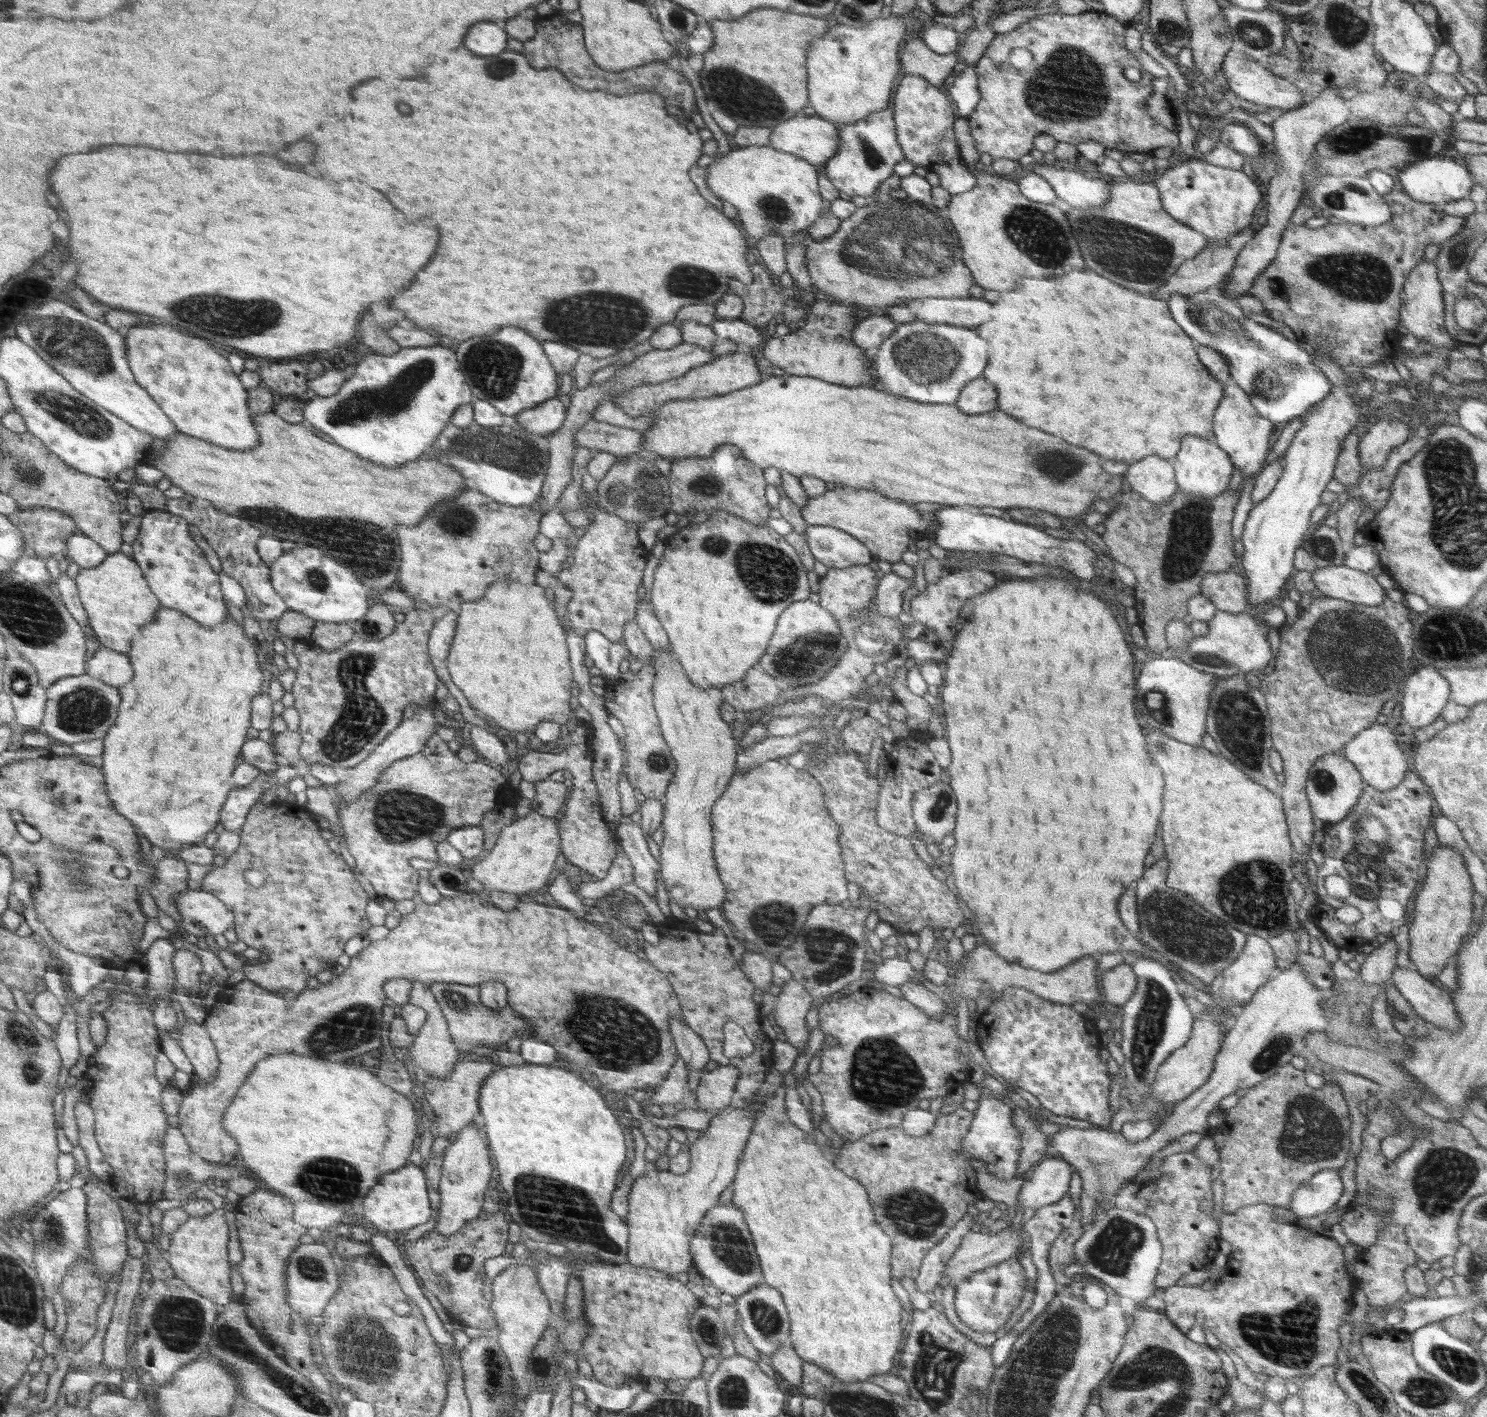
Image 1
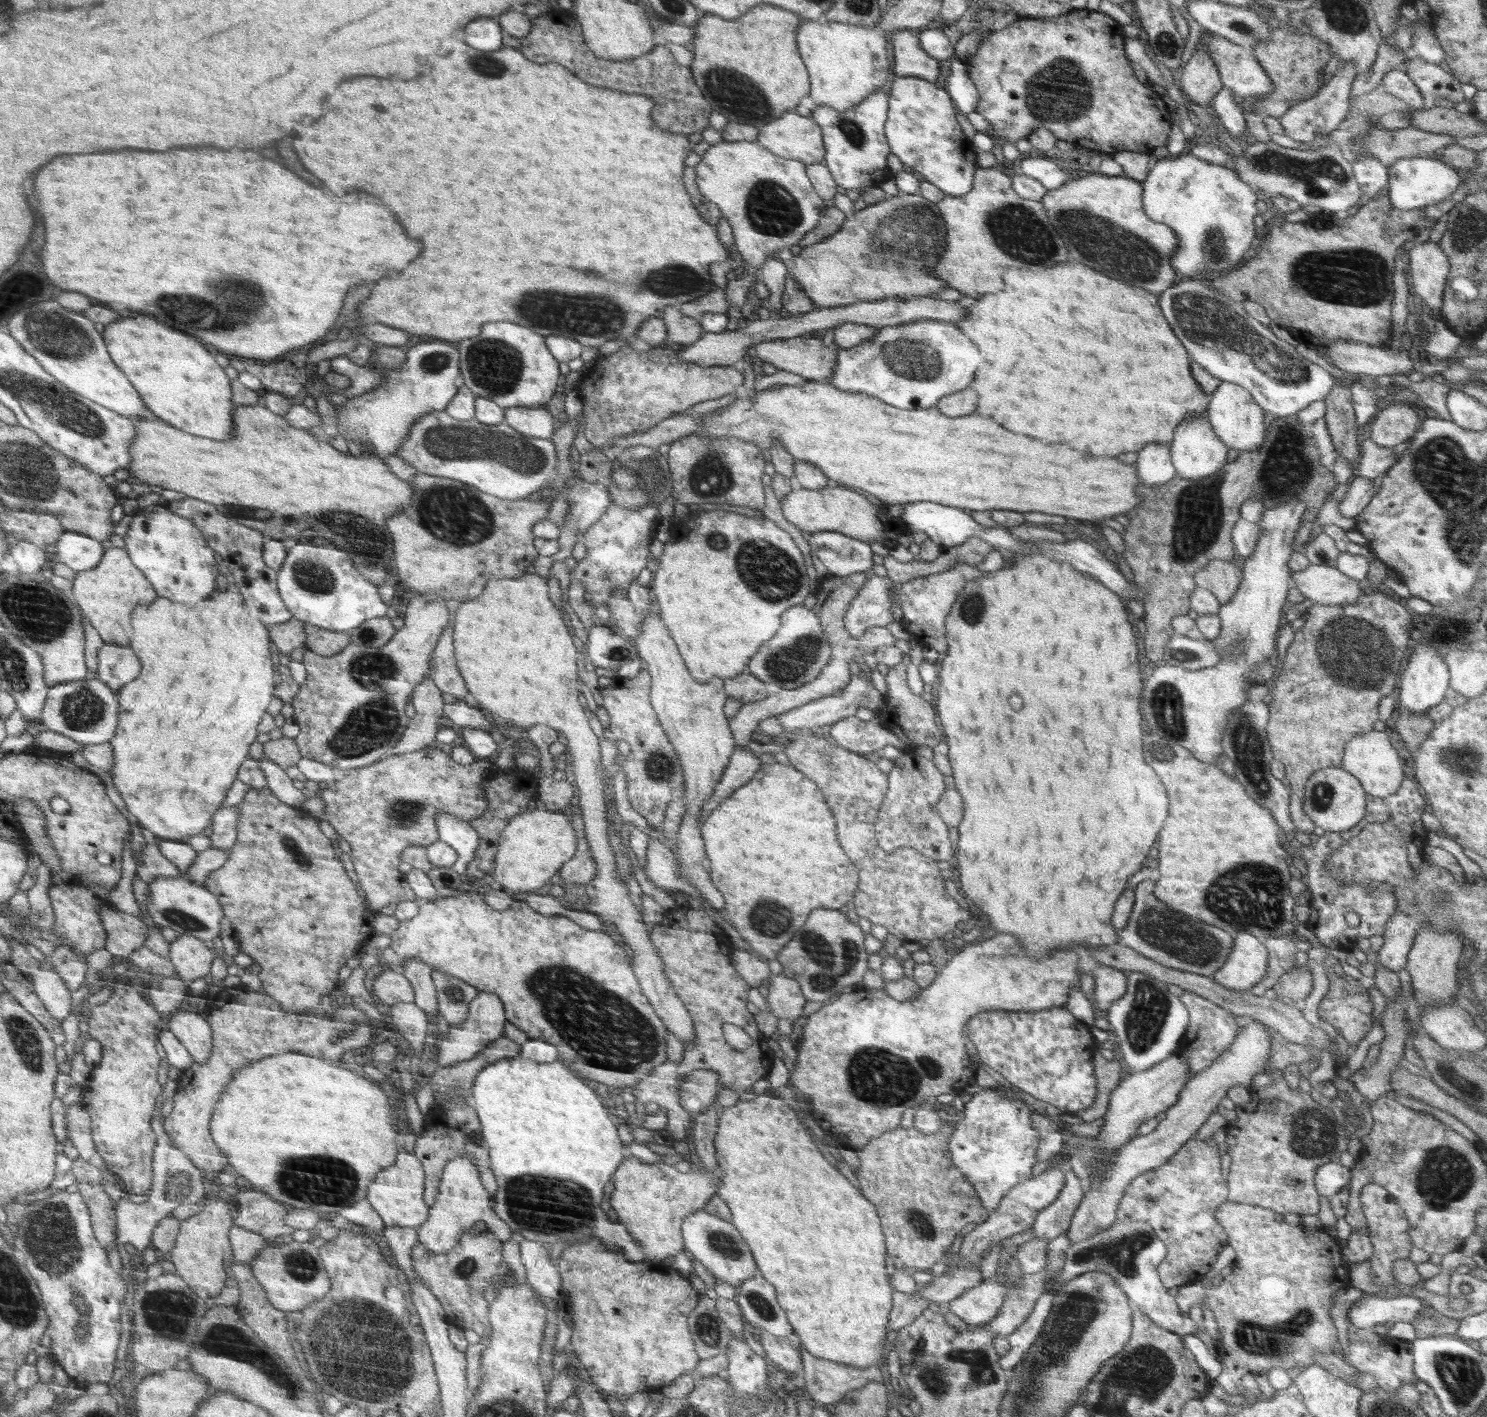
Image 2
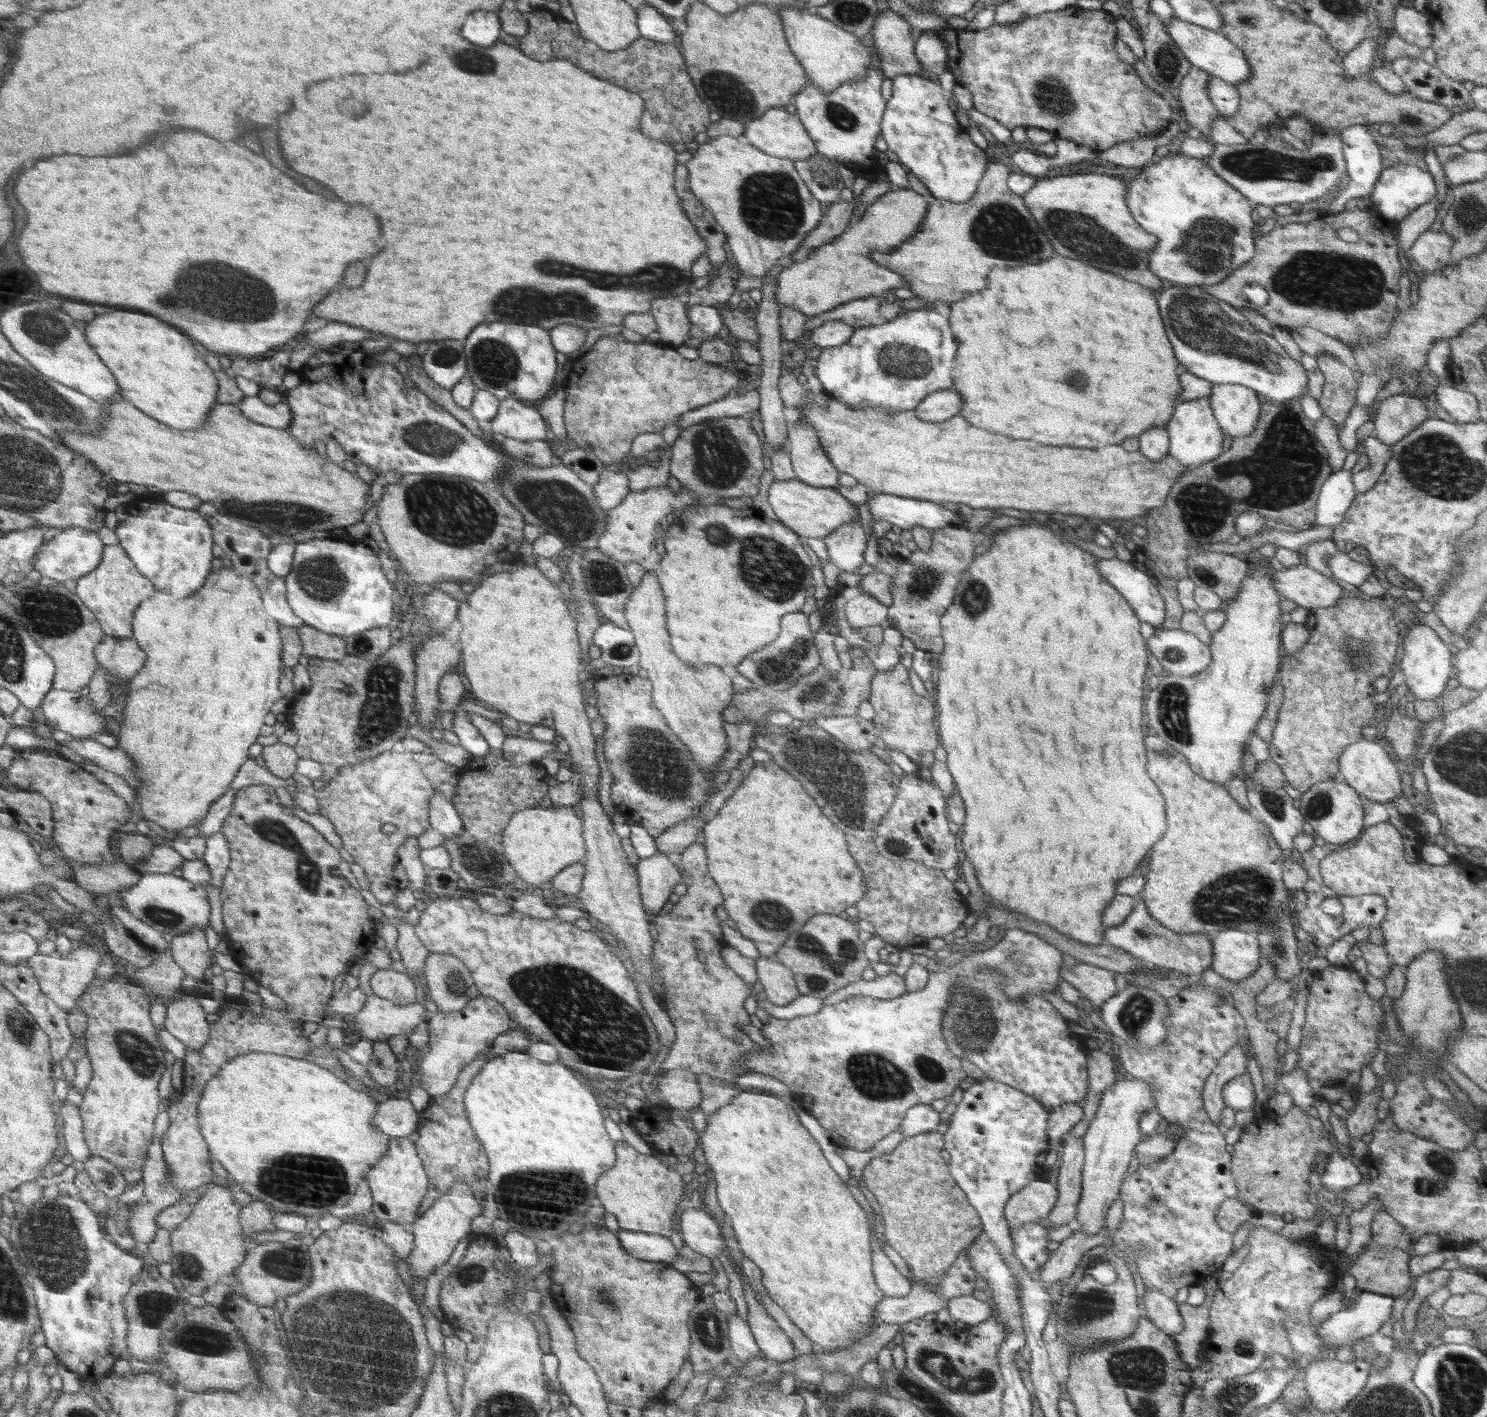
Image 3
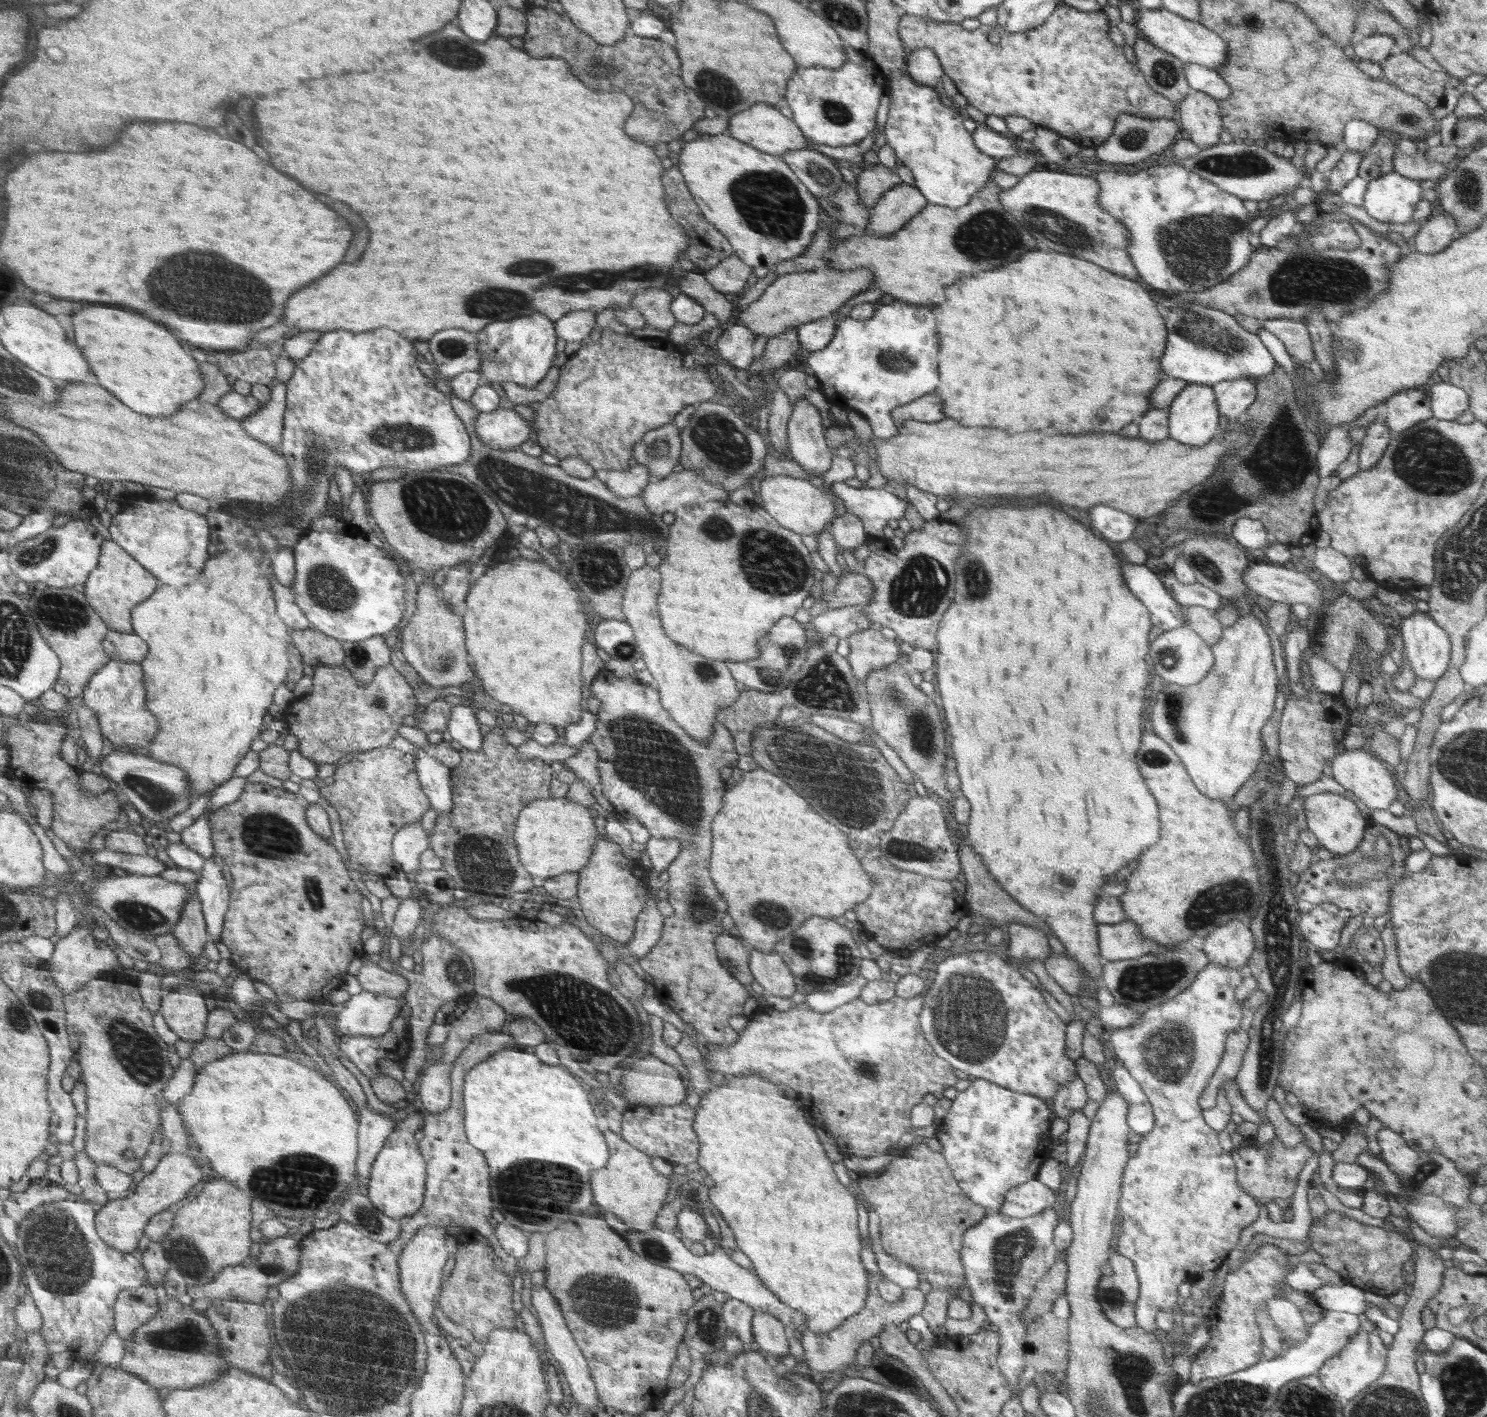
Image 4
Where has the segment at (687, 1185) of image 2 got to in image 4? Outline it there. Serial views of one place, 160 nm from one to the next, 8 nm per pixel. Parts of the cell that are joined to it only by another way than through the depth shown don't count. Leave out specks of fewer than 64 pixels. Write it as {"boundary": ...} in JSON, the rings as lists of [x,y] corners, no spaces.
{"boundary":[[[610,1129],[606,1130],[605,1141],[609,1145],[609,1160],[601,1169],[592,1172],[594,1202],[624,1221],[631,1229],[654,1229],[656,1215],[672,1196],[668,1176],[660,1174],[652,1166],[650,1155],[626,1142],[620,1134],[610,1132]]]}

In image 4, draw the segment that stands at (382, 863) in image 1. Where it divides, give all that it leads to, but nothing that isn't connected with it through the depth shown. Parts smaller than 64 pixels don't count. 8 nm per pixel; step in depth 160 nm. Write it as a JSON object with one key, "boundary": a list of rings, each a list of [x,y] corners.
{"boundary":[[[392,746],[380,747],[345,760],[338,765],[333,775],[334,782],[330,785],[321,784],[319,794],[323,804],[330,804],[339,814],[345,848],[353,864],[363,865],[370,873],[378,873],[383,877],[389,877],[396,871],[396,862],[393,860],[393,838],[404,826],[420,824],[421,816],[431,808],[416,770],[415,754],[401,752]]]}

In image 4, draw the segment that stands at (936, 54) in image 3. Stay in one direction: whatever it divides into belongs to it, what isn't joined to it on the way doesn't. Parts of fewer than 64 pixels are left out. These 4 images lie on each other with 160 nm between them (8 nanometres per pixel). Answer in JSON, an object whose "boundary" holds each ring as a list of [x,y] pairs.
{"boundary":[[[916,48],[910,52],[906,61],[908,76],[914,83],[928,86],[942,94],[942,102],[953,106],[952,97],[946,94],[941,81],[944,76],[939,58],[929,48]]]}

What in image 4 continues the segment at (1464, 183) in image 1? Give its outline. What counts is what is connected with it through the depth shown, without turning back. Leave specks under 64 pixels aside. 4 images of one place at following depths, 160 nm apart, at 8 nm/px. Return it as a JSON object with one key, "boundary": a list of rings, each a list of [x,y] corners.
{"boundary":[[[1392,170],[1367,184],[1362,207],[1374,220],[1404,224],[1413,220],[1414,205],[1420,198],[1420,181]]]}

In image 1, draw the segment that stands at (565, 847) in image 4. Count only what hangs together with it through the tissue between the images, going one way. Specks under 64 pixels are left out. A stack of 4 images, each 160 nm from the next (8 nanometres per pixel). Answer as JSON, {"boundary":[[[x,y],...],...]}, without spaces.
{"boundary":[[[531,810],[524,818],[506,826],[486,858],[472,868],[465,868],[466,873],[483,884],[484,894],[502,891],[519,896],[526,895],[530,890],[538,892],[538,888],[544,888],[554,870],[556,858],[560,854],[560,836],[561,832],[558,832],[558,824],[554,820]]]}

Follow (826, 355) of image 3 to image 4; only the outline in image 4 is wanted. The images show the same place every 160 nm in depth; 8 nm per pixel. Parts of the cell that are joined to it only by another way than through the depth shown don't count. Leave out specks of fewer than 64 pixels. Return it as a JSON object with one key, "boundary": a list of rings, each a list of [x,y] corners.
{"boundary":[[[895,300],[894,304],[879,305],[876,314],[868,320],[838,318],[834,340],[823,350],[808,354],[808,366],[819,381],[819,388],[825,396],[826,404],[836,405],[847,412],[860,412],[868,422],[875,438],[887,440],[898,434],[894,425],[893,411],[899,406],[908,405],[938,386],[938,334],[936,320],[932,312],[924,306],[904,304]]]}

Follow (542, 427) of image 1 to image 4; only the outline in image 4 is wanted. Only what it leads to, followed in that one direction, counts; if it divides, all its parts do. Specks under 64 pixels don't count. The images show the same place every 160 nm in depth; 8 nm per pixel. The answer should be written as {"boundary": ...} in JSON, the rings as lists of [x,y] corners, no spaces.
{"boundary":[[[498,408],[490,414],[478,413],[475,435],[490,448],[518,448],[528,439],[533,439],[531,422],[520,417],[514,409]]]}

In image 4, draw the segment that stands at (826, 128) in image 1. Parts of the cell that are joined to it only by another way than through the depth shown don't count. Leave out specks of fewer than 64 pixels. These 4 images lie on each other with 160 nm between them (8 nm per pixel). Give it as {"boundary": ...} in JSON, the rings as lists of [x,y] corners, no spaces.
{"boundary":[[[758,103],[758,106],[751,106],[749,109],[736,113],[727,118],[728,126],[726,132],[730,136],[765,151],[766,154],[783,155],[788,151],[807,148],[807,140],[800,127],[793,120],[782,115],[774,105]]]}

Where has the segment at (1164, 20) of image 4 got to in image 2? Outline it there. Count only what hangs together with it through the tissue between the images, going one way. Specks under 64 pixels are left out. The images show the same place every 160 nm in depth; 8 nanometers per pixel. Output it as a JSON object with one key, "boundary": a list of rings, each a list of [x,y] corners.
{"boundary":[[[1212,35],[1205,42],[1205,48],[1215,62],[1223,87],[1230,88],[1234,94],[1242,97],[1270,96],[1274,91],[1270,77],[1250,48],[1218,35]]]}

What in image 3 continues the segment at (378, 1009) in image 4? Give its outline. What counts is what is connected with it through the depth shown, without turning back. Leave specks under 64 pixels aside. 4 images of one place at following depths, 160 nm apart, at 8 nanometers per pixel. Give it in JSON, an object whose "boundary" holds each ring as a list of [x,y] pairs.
{"boundary":[[[376,995],[366,997],[366,1002],[363,1007],[354,1014],[354,1038],[362,1038],[371,1041],[385,1041],[390,1036],[396,1034],[405,1034],[409,1036],[412,1030],[428,1020],[434,1014],[428,1012],[424,1006],[419,1005],[417,1002],[408,1006],[400,1006],[394,1004],[391,1000],[380,998]]]}

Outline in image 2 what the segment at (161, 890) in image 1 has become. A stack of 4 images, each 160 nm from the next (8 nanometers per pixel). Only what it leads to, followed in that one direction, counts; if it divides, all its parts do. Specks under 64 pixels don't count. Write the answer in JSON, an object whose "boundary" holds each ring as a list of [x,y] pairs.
{"boundary":[[[160,841],[146,843],[139,854],[141,863],[138,866],[138,874],[148,883],[152,884],[160,877],[180,877],[184,873],[181,868],[170,858],[164,856]]]}

